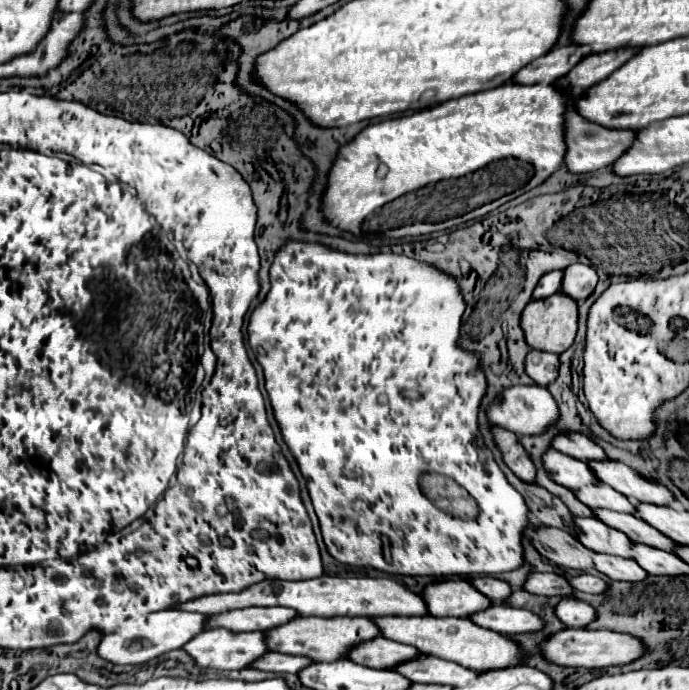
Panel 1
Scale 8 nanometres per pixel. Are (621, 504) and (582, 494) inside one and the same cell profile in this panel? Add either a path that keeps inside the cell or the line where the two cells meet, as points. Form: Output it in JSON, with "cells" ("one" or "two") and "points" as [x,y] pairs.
{"cells":"one","points":[[602,493]]}

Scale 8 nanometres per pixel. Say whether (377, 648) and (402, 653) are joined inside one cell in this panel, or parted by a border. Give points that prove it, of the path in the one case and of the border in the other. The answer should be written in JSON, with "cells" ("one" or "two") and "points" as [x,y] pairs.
{"cells":"one","points":[[390,655]]}

